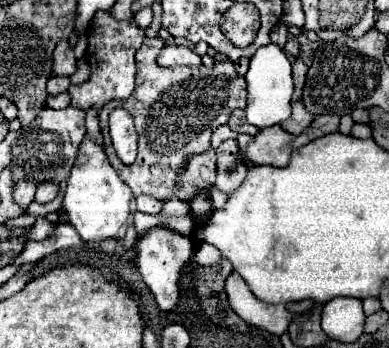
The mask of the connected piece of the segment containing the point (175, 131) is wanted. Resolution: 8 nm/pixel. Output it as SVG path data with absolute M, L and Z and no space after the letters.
M160 36L158 38L144 38L144 44L136 52L136 92L128 100L114 102L116 108L132 110L132 118L136 118L136 132L140 136L136 162L130 164L130 166L122 164L122 160L114 152L110 134L106 134L106 132L110 132L108 130L108 106L104 106L104 110L100 114L100 128L104 132L104 144L106 144L108 160L116 168L118 176L132 188L134 196L150 194L150 196L158 198L160 202L168 202L178 192L178 180L180 180L180 174L186 168L186 162L192 156L204 154L206 150L210 150L212 132L220 124L228 122L228 118L230 118L234 108L244 108L244 98L246 98L244 86L246 86L246 82L244 82L244 76L240 76L236 72L236 68L234 68L234 64L230 60L216 62L214 68L206 68L206 66L198 66L198 68L182 68L182 66L178 66L178 68L162 68L156 62L156 58L158 58L162 48L164 48L164 42L162 42Z

